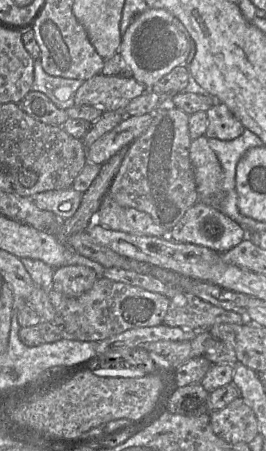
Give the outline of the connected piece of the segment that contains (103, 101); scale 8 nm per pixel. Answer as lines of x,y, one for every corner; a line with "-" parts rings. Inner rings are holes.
100,73
86,80
78,88
74,105
92,105
103,111
125,110
131,100
146,91
147,88
134,77
106,76

